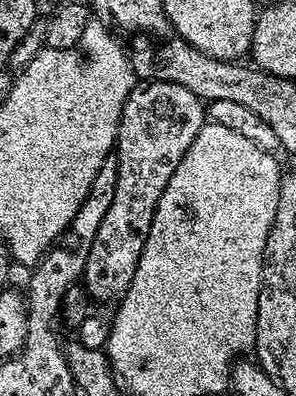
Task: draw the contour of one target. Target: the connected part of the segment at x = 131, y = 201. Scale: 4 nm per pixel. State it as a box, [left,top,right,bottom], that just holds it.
[82,81,205,303]

